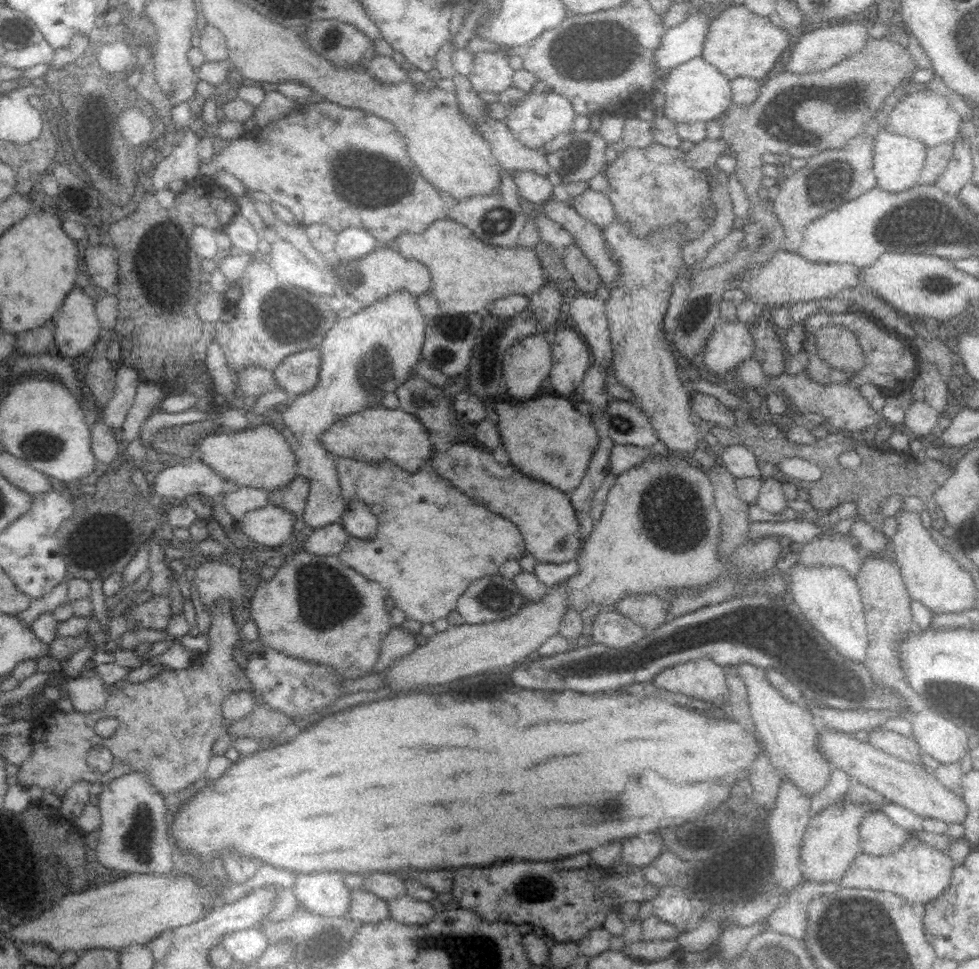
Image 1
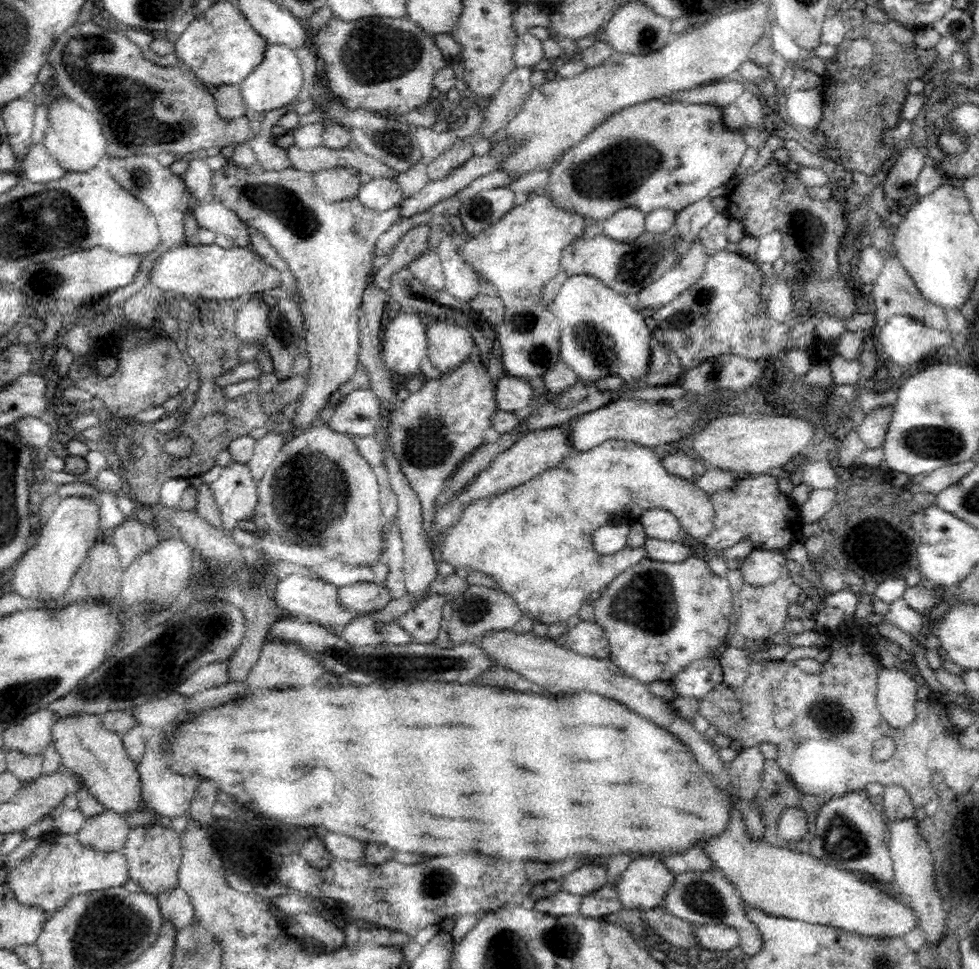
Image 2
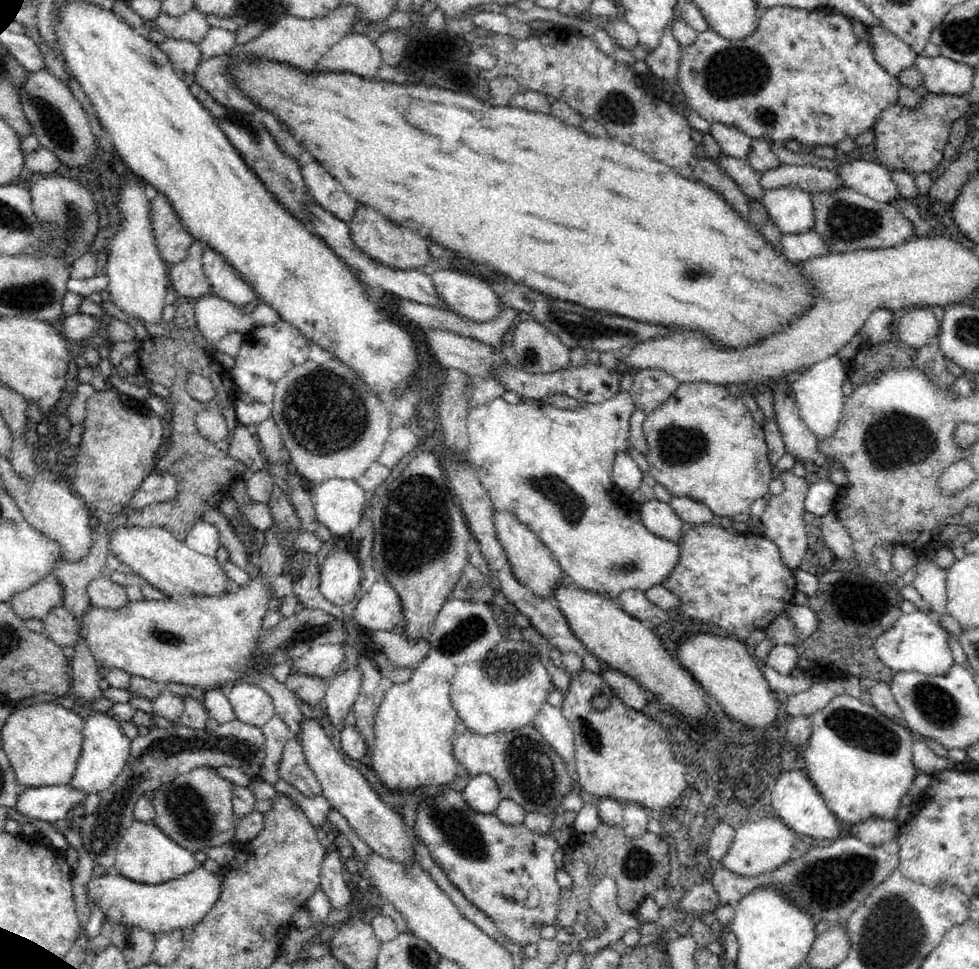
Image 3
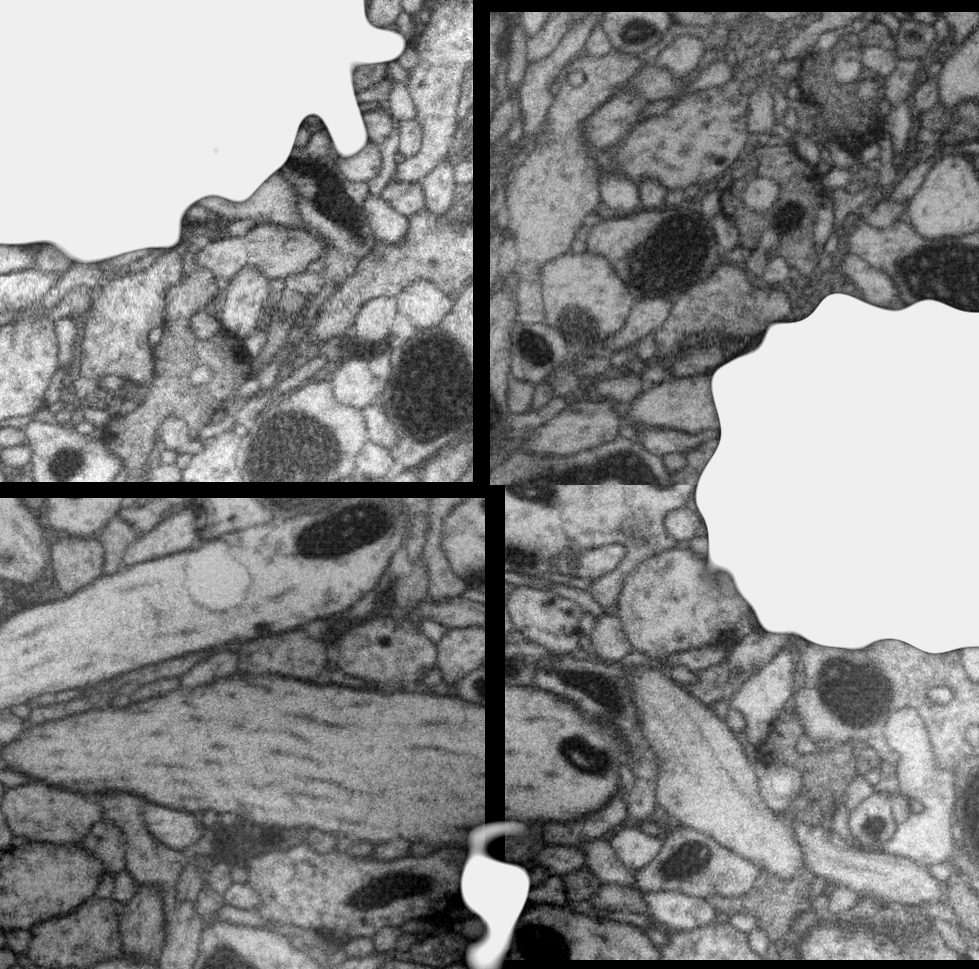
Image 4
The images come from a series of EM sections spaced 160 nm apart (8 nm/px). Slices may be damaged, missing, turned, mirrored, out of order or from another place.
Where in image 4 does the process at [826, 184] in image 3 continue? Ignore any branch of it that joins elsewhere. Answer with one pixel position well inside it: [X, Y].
[601, 862]

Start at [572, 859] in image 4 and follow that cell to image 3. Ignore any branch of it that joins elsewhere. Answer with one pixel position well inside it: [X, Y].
[741, 170]

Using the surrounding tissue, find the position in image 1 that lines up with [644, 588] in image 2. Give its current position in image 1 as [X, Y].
[334, 588]

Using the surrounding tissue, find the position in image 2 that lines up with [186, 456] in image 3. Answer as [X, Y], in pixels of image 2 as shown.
[206, 371]

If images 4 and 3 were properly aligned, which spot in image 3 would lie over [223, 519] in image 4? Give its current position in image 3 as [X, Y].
[268, 346]

